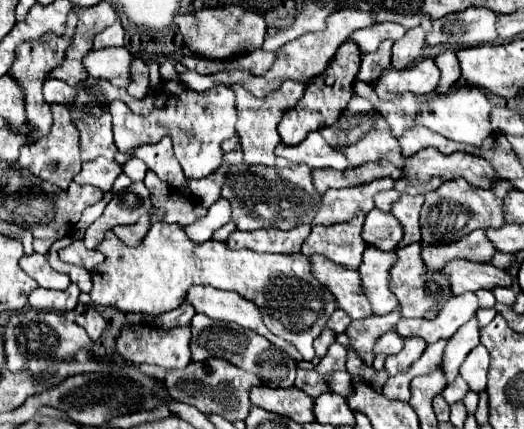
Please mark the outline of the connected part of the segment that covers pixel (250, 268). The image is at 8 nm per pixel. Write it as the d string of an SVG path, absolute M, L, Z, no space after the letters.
M154 223L152 229L148 231L146 239L138 247L128 247L122 245L112 231L104 235L104 241L98 245L98 251L106 255L106 261L96 265L92 271L92 291L90 291L90 301L92 305L102 305L102 307L116 307L118 311L124 313L166 313L184 303L184 293L192 285L212 285L216 289L224 291L234 291L242 295L244 299L252 301L262 315L262 321L268 329L272 329L274 335L290 341L306 361L312 361L314 347L312 341L320 335L320 331L326 327L328 317L336 309L334 297L324 289L310 271L310 259L302 253L296 255L278 255L278 253L256 253L252 249L240 249L232 251L228 245L218 243L218 241L206 241L206 243L192 243L184 229L180 225L166 225L166 223Z

